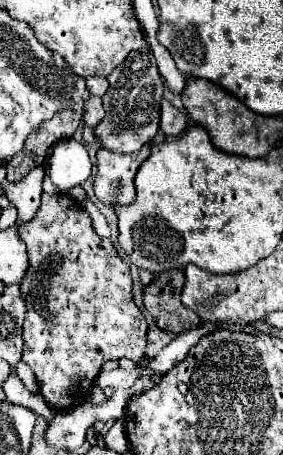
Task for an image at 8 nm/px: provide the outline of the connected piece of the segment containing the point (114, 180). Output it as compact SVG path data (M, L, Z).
M152 143L142 145L138 153L118 153L110 149L100 149L98 159L98 173L94 179L94 193L102 203L114 205L122 203L128 205L134 201L136 193L132 191L132 181L140 165L150 157Z

